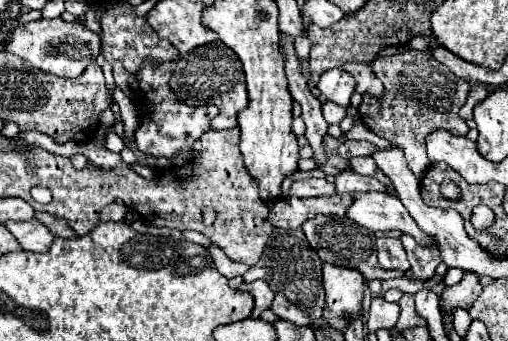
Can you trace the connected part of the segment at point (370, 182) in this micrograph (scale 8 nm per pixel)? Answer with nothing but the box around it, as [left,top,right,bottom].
[335,170,387,194]

